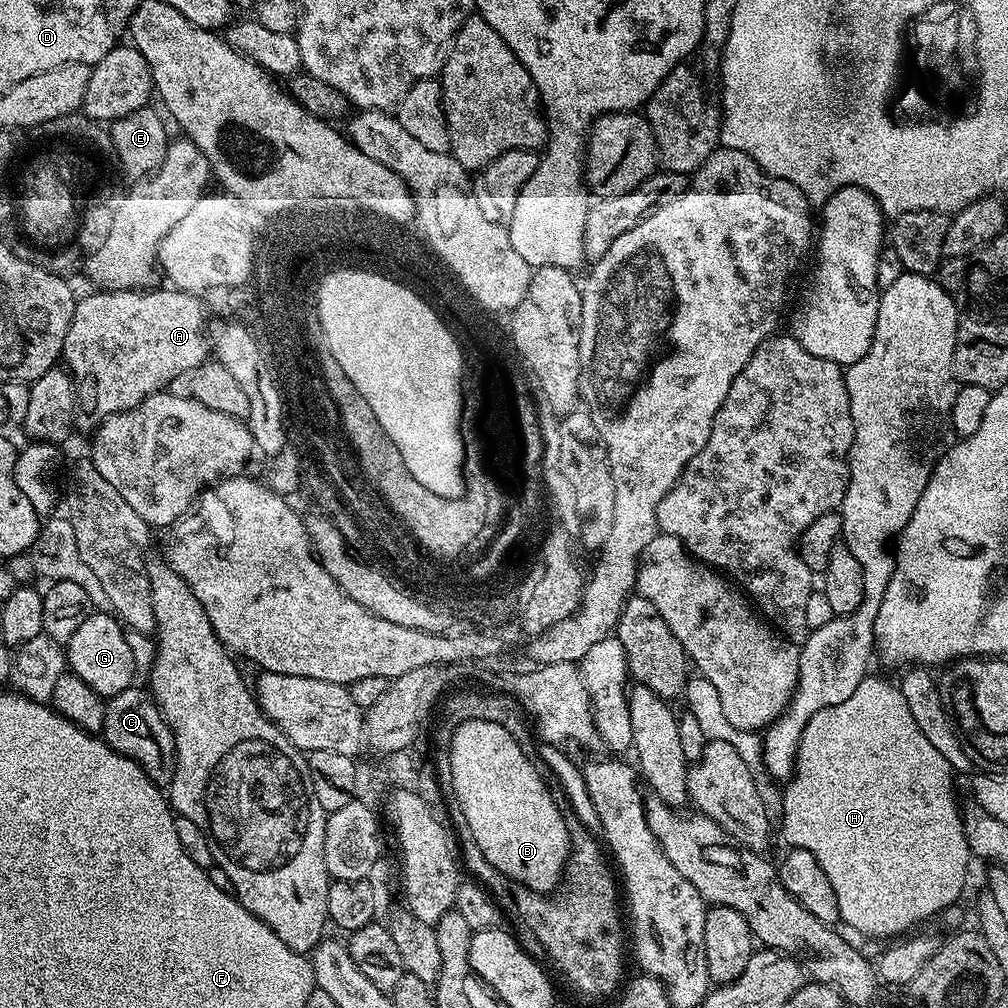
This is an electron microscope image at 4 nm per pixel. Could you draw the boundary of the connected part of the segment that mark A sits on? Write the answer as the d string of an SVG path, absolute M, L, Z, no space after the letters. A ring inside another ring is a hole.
M167 286L126 292L92 290L89 296L81 295L76 301L74 318L70 318L70 330L66 330L62 357L76 381L79 427L95 429L108 416L129 412L146 397L165 391L175 376L183 377L201 367L210 356L210 336L206 324L204 328L204 318L206 312L202 306L187 296L173 295Z

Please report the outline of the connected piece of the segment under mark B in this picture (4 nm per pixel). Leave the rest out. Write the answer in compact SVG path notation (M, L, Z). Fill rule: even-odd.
M468 720L465 724L457 726L452 731L452 734L450 771L453 775L453 786L458 794L458 806L462 806L464 821L466 822L466 826L470 826L470 834L474 834L474 842L478 846L478 850L482 850L486 862L490 862L490 866L495 868L501 877L509 876L513 880L511 882L513 885L526 888L533 894L555 893L561 887L564 870L568 867L570 841L568 839L568 827L564 821L564 815L558 810L558 806L554 802L554 798L550 794L546 782L540 777L538 770L530 762L530 758L526 758L526 754L522 754L522 746L518 746L518 742L510 734L510 730L506 730L501 724L491 724L486 720Z

